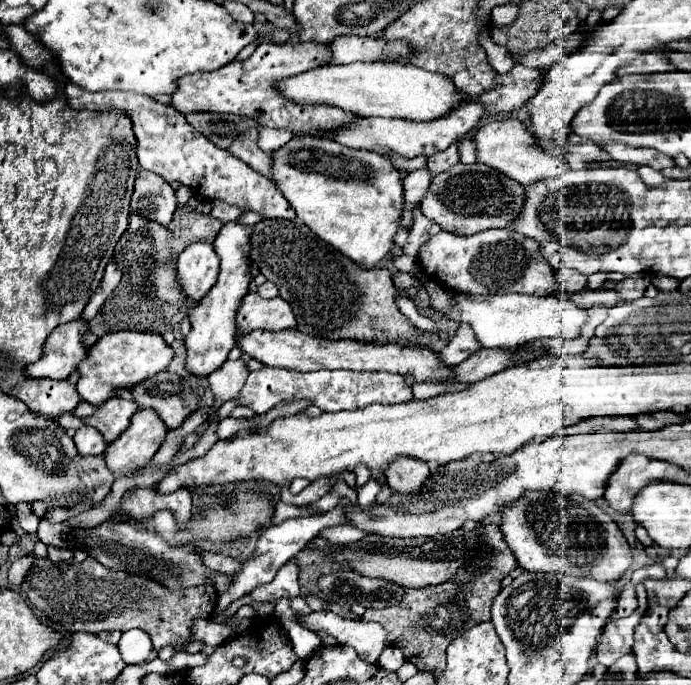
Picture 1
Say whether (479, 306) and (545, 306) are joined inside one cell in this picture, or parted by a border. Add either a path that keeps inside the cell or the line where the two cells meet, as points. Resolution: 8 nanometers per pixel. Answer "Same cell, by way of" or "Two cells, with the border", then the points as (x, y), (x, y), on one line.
Same cell, by way of (526, 318)

